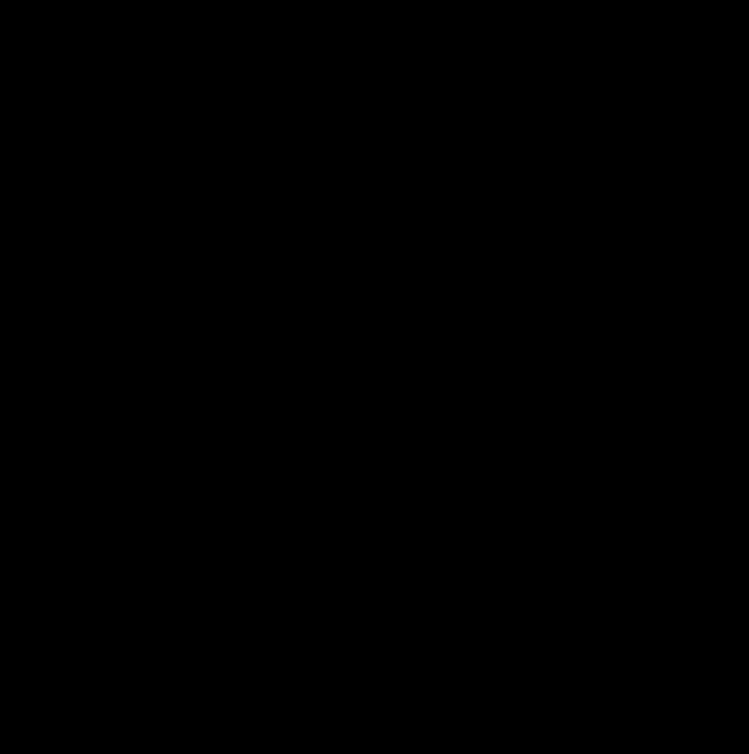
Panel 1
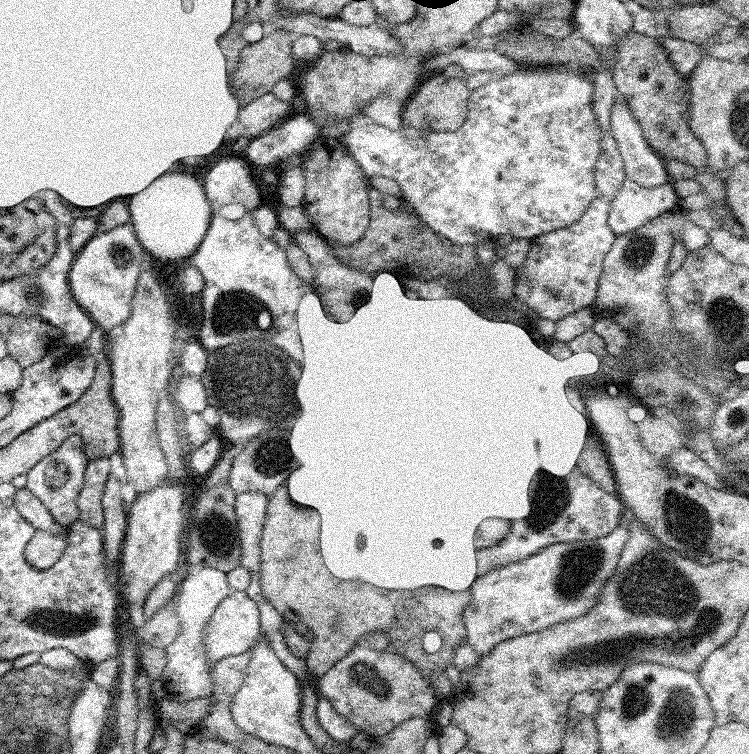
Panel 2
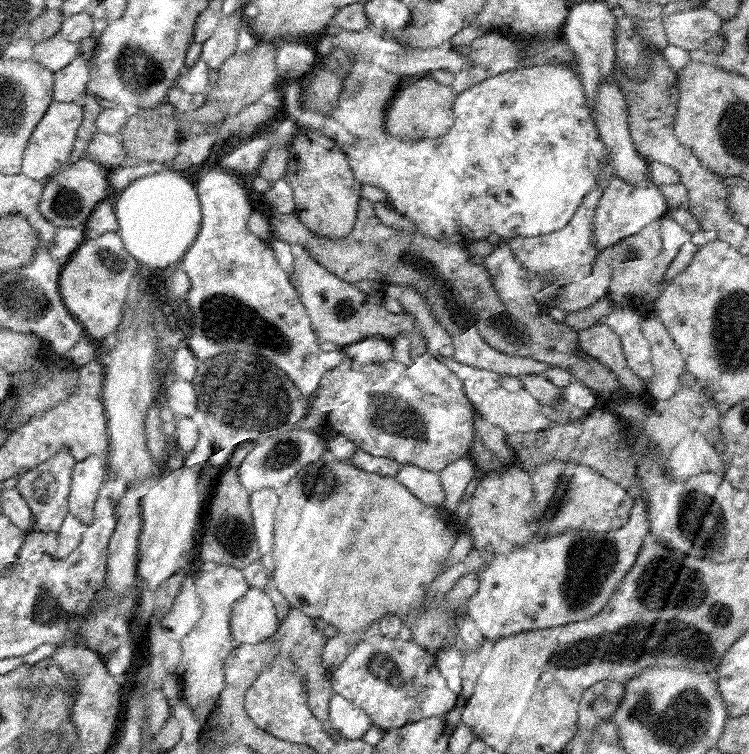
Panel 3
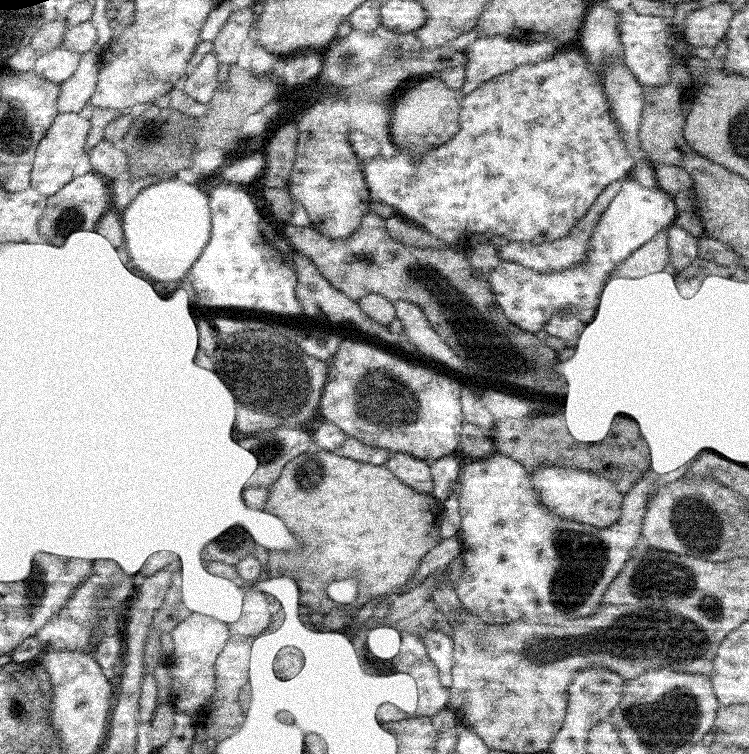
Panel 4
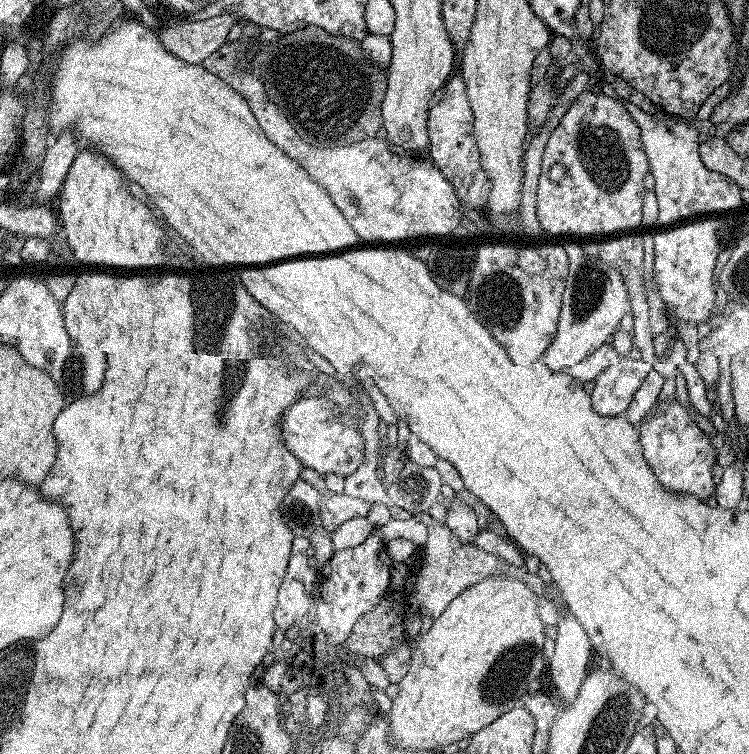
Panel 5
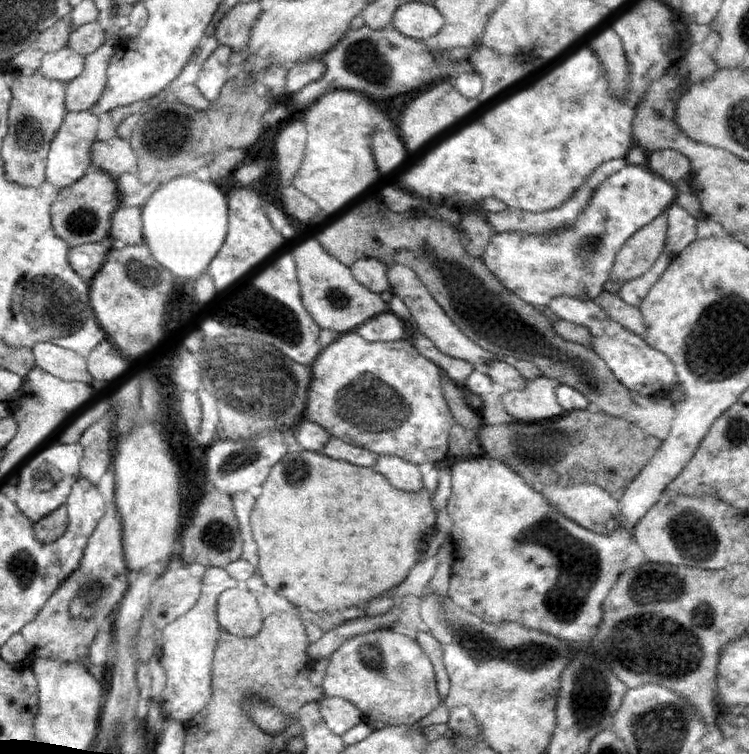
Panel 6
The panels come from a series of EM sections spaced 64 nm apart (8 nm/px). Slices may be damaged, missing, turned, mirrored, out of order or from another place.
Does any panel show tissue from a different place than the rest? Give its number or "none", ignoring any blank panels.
5

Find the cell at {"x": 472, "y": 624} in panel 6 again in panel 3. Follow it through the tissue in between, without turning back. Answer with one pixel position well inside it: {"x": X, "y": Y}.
{"x": 521, "y": 694}

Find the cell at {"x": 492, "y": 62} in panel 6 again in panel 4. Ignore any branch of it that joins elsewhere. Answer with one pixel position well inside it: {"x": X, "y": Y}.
{"x": 486, "y": 58}

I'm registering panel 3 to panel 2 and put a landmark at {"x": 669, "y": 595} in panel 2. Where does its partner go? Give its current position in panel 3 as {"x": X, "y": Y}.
{"x": 681, "y": 589}

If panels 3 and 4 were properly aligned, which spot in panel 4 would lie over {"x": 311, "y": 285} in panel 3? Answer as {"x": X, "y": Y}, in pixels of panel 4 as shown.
{"x": 318, "y": 299}

